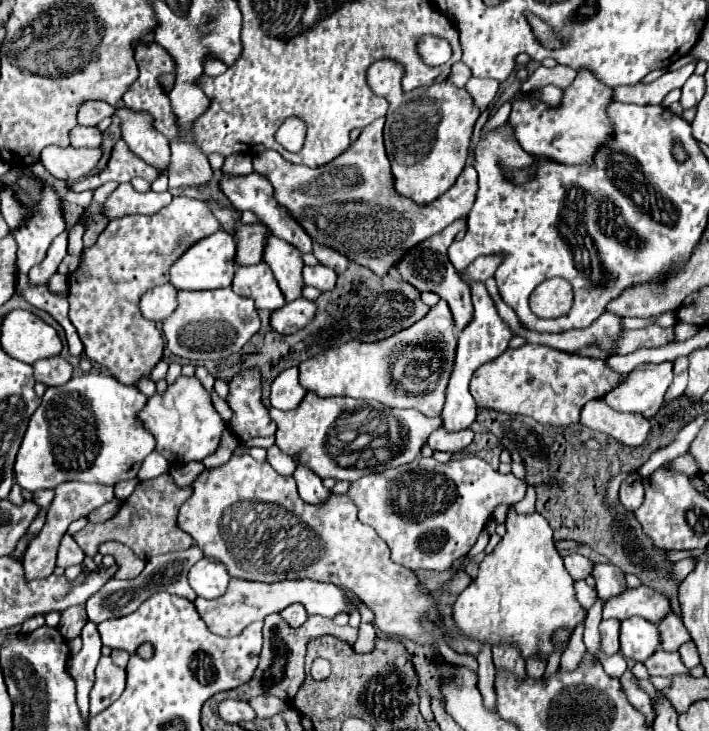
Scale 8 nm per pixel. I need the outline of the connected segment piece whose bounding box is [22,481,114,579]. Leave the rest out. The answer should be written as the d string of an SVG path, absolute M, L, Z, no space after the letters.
M66 481L60 483L56 487L56 497L52 501L52 505L48 507L48 515L46 515L46 523L40 531L40 537L36 537L36 541L32 545L28 545L26 553L24 553L24 571L28 579L42 579L48 577L54 572L56 567L56 551L58 545L68 529L68 525L80 517L84 517L86 513L90 513L92 509L98 509L100 505L104 505L106 501L110 501L114 497L114 491L110 485L96 485L96 483L80 483L80 481Z

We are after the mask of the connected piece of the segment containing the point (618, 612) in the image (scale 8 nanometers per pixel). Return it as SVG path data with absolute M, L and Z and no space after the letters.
M646 585L638 589L628 589L624 597L614 597L612 601L606 601L602 607L602 619L616 617L622 621L622 617L644 617L650 623L660 623L670 613L670 599Z

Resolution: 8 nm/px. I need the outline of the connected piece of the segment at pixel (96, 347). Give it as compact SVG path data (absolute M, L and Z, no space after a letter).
M178 195L172 199L170 205L162 207L154 215L126 215L112 219L108 227L100 233L98 241L84 251L82 255L82 265L76 273L70 275L70 293L68 293L68 303L70 303L70 321L76 327L82 343L84 343L84 355L90 361L96 361L104 367L110 369L112 377L124 385L134 385L144 373L150 373L152 367L162 359L162 349L164 349L164 339L160 339L160 331L156 329L156 323L150 319L144 319L140 313L140 297L158 285L168 283L170 279L170 267L172 263L186 253L194 243L200 239L216 233L220 229L220 223L214 219L212 211L204 201L190 199L184 195Z

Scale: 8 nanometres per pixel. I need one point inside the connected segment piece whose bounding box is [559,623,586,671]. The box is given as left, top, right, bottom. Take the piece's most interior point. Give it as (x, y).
(570, 659)

